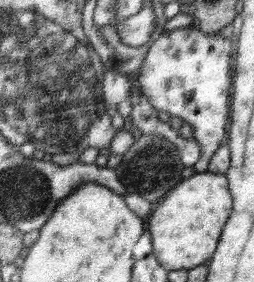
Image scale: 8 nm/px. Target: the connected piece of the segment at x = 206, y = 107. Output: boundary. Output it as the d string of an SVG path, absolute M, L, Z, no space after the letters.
M184 27L173 29L160 34L155 42L150 43L150 49L147 51L143 61L141 71L136 76L136 82L132 84L125 75L112 69L105 75L105 102L106 107L118 105L120 102L129 99L132 93L132 87L138 87L138 93L146 96L154 108L162 111L168 111L171 117L180 117L188 123L194 130L193 138L197 143L201 143L201 157L193 165L195 173L206 172L209 166L210 158L214 155L216 149L222 143L222 137L226 133L226 123L228 123L228 87L230 87L230 38L225 38L219 33L204 34L194 28Z

